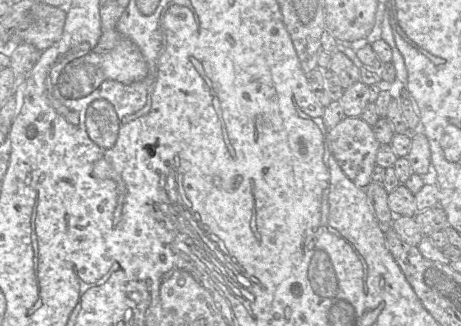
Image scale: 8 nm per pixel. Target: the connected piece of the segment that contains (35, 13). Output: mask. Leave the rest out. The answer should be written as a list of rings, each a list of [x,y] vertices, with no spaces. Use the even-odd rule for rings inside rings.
[[[37,1],[20,18],[15,34],[19,41],[44,51],[61,38],[66,16],[63,8]]]

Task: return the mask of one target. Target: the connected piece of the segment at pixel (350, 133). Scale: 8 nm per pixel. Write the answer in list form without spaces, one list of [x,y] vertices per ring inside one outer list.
[[[345,116],[327,131],[330,151],[341,170],[356,187],[365,189],[372,182],[371,175],[381,145],[372,126],[359,116]]]

